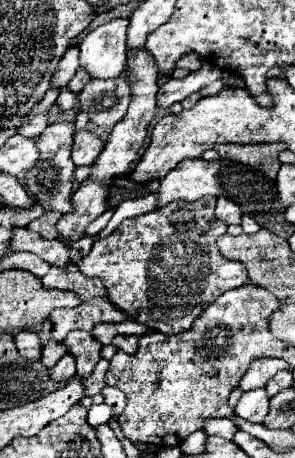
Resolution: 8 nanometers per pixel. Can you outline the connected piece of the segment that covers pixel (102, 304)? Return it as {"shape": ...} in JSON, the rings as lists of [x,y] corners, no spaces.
{"shape":[[[96,297],[90,301],[82,301],[78,307],[72,309],[56,309],[50,313],[52,323],[52,341],[62,341],[72,329],[84,329],[90,331],[96,323],[104,321],[126,321],[128,315],[114,307],[106,297]]]}

